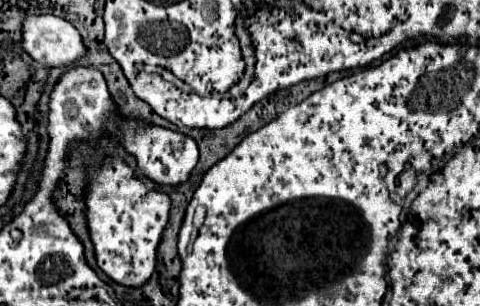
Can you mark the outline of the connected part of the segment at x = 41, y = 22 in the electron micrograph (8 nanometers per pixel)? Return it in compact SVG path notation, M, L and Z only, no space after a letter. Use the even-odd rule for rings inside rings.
M28 16L22 48L42 66L74 66L88 54L80 32L58 16Z

